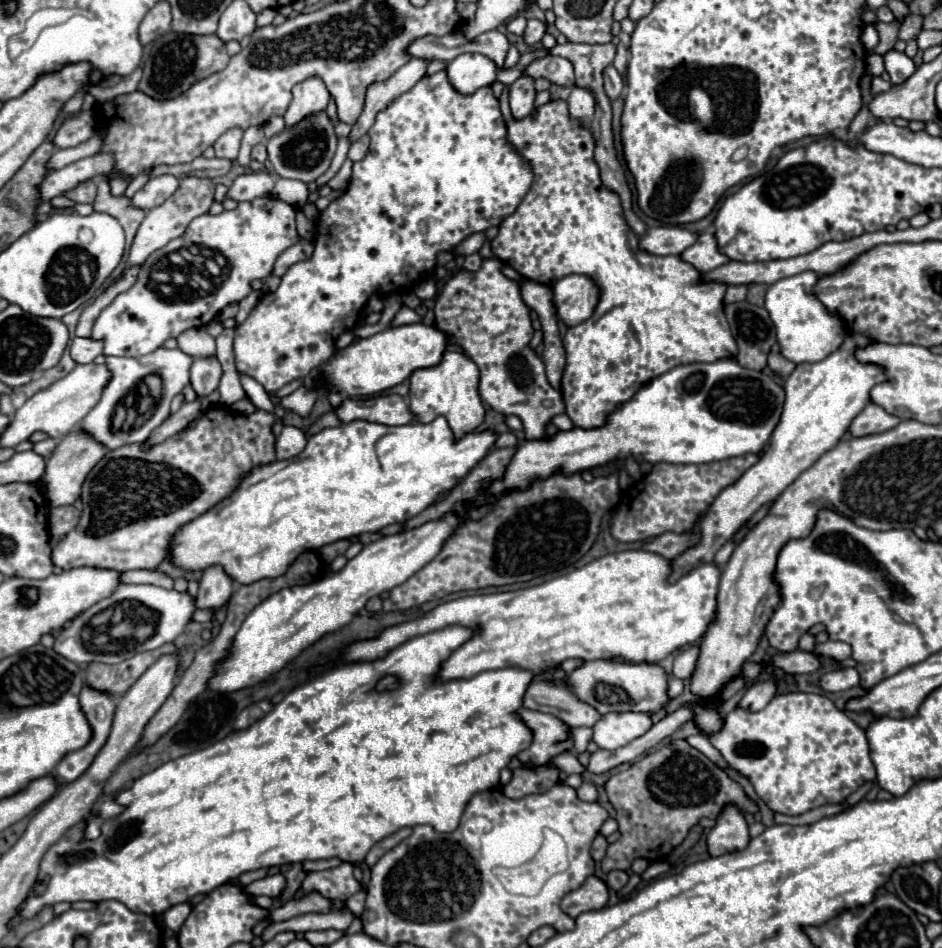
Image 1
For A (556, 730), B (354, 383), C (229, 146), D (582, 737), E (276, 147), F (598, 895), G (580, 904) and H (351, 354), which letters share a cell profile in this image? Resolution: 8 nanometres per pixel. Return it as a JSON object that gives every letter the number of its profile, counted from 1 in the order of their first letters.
{"A":1,"B":2,"C":3,"D":4,"E":5,"F":6,"G":6,"H":2}

